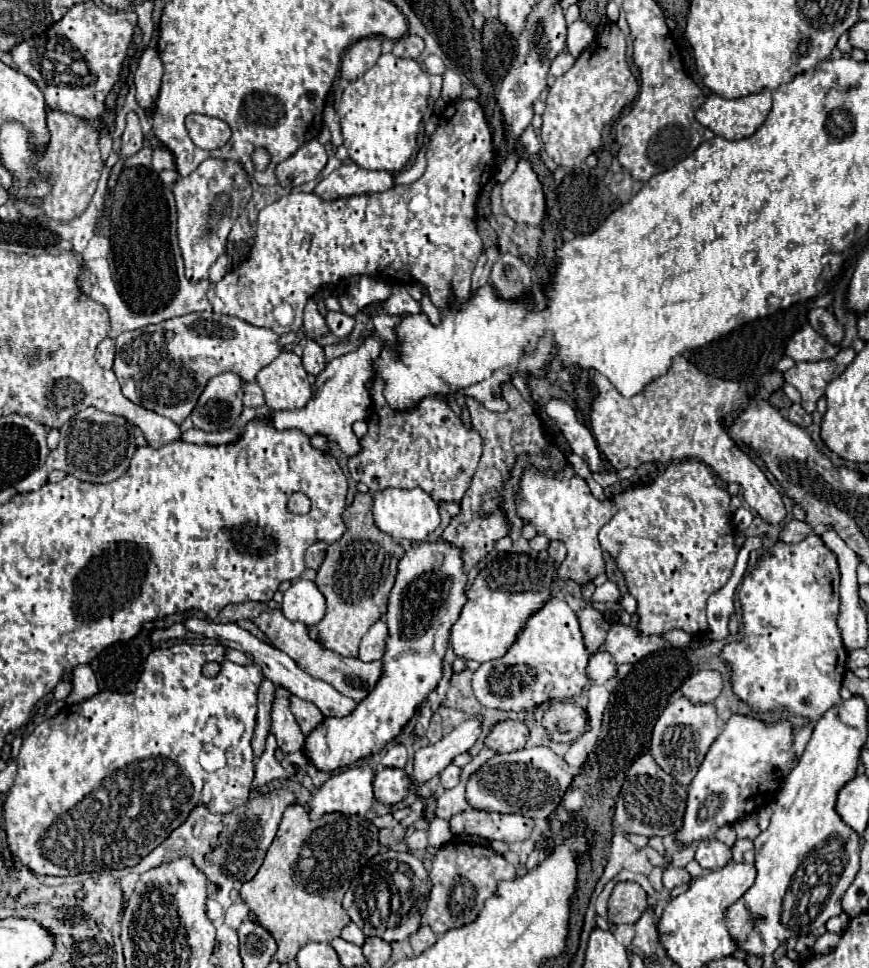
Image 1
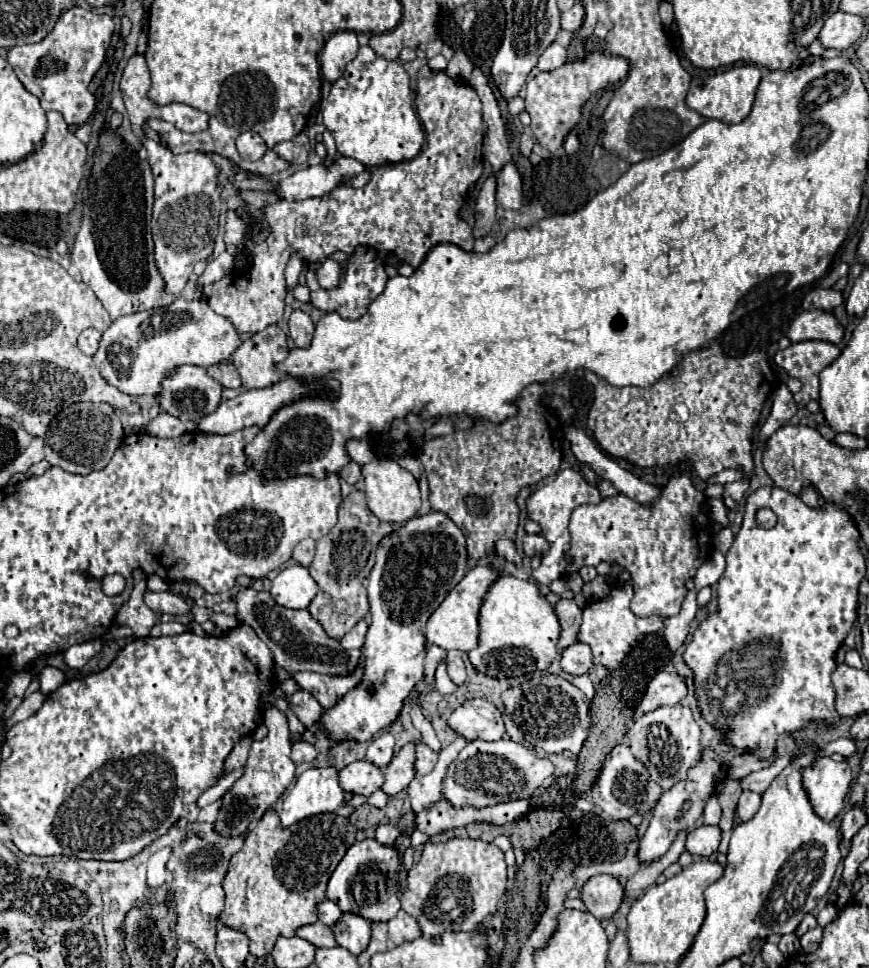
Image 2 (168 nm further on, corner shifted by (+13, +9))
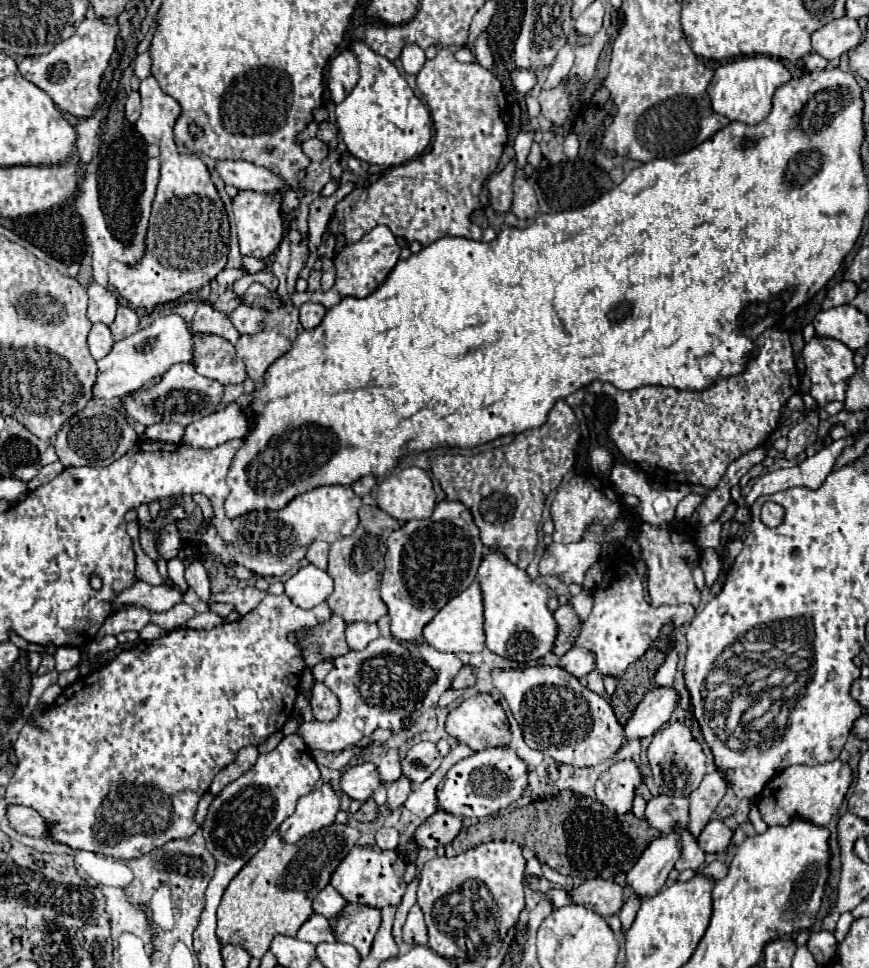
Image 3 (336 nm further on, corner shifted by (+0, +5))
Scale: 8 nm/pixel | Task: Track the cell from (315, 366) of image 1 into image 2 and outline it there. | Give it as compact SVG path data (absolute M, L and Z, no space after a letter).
M294 309L288 325L290 325L290 337L294 339L294 345L308 347L312 341L312 333L314 333L314 323L312 323L310 315L300 309Z

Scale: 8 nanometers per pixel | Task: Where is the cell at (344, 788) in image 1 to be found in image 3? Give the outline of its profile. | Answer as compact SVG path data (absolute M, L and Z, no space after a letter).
M323 783L319 789L315 787L311 793L297 801L295 813L281 823L279 833L285 843L297 843L307 833L331 825L339 809L339 793L333 789L331 783Z

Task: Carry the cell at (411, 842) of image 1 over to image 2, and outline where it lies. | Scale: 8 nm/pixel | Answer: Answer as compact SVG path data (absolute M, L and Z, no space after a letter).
M384 823L384 825L378 825L376 827L376 841L378 843L382 843L382 845L394 845L394 841L400 837L400 831L394 827L394 825L388 825L388 823Z

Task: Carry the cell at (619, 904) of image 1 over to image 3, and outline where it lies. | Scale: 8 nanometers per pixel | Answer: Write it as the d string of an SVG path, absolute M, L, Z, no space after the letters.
M589 879L571 891L571 899L577 905L583 905L591 911L599 911L601 917L609 919L619 913L625 903L625 889L615 881L605 879Z

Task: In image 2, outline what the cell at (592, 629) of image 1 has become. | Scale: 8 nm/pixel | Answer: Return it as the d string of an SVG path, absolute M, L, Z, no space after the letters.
M560 599L554 605L554 613L560 621L560 641L558 641L558 649L566 649L572 643L576 643L576 635L580 629L580 621L582 621L582 609L572 601L572 599Z

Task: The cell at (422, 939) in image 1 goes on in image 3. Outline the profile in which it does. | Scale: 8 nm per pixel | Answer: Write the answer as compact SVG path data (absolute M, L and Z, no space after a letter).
M417 905L411 907L407 915L407 923L403 925L403 943L413 945L427 945L427 927L423 921L423 913Z

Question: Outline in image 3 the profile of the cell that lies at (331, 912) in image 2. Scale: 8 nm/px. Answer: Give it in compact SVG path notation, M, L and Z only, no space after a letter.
M329 885L317 895L317 901L313 901L315 913L319 913L327 919L335 919L343 911L345 905L347 905L347 901Z

